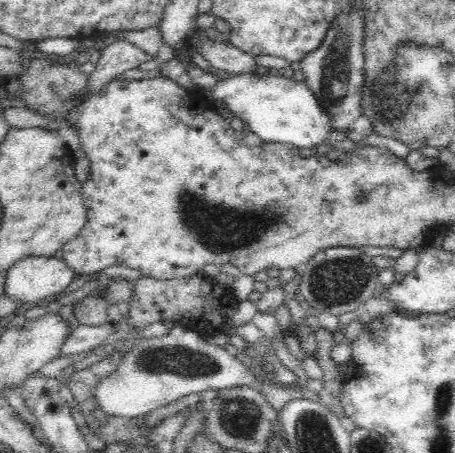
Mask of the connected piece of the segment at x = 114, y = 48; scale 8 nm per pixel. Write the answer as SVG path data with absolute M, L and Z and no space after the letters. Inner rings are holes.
M112 38L102 49L96 70L90 74L87 90L96 92L105 83L122 77L126 70L132 70L148 60L148 55L125 38Z

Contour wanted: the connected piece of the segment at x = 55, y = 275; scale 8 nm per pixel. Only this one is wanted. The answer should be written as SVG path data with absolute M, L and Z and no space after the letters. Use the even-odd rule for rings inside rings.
M26 257L16 261L6 270L4 294L20 303L20 311L25 308L43 306L52 298L63 294L65 288L77 277L63 259L56 257Z

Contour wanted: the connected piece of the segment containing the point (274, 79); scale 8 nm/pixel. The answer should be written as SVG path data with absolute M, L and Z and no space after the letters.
M248 72L218 80L211 88L211 93L215 100L221 100L232 114L239 116L251 132L264 142L288 143L297 149L309 148L315 151L320 143L334 136L331 118L304 81L298 82L282 75L254 76Z

